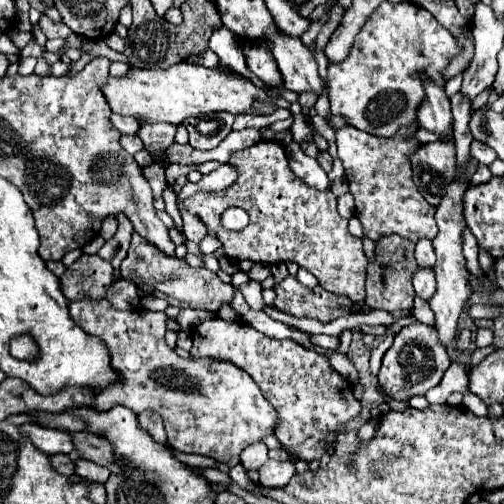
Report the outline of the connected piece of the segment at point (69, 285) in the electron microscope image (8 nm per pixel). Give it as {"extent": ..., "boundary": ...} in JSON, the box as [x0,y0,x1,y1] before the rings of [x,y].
{"extent":[60,254,112,302],"boundary":[[[82,254],[66,272],[60,276],[60,288],[68,302],[78,298],[100,300],[112,284],[112,266],[100,256]]]}

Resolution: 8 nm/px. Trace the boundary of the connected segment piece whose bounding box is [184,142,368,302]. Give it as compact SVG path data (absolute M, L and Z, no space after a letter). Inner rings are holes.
M256 142L250 148L232 152L228 164L238 170L232 186L220 192L196 192L184 200L184 206L224 242L226 256L234 262L296 262L314 274L324 290L344 294L352 302L362 302L368 260L362 250L362 240L348 232L348 220L338 214L336 196L330 190L320 192L302 182L290 170L288 152L278 142ZM232 206L248 212L250 224L244 230L234 232L222 226L222 212Z

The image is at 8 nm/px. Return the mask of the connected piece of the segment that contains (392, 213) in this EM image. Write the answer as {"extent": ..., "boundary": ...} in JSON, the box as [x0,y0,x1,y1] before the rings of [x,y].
{"extent":[336,124,438,242],"boundary":[[[418,124],[402,126],[398,134],[388,140],[366,134],[362,130],[354,130],[352,126],[336,130],[338,158],[342,160],[346,172],[344,178],[356,202],[356,218],[364,226],[364,236],[374,242],[390,234],[398,234],[412,242],[418,242],[422,238],[432,240],[438,234],[438,226],[434,220],[436,208],[422,198],[422,194],[412,182],[410,156],[420,146],[414,136],[416,130]]]}

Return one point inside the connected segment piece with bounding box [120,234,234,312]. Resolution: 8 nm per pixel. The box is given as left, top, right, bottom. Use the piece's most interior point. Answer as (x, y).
(199, 287)

